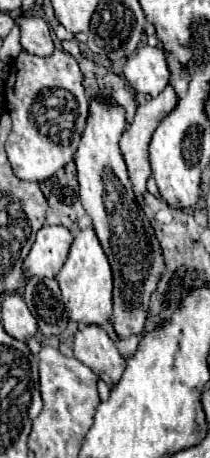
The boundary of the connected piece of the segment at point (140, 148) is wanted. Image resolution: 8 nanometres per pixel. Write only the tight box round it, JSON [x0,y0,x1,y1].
[121,85,177,201]

